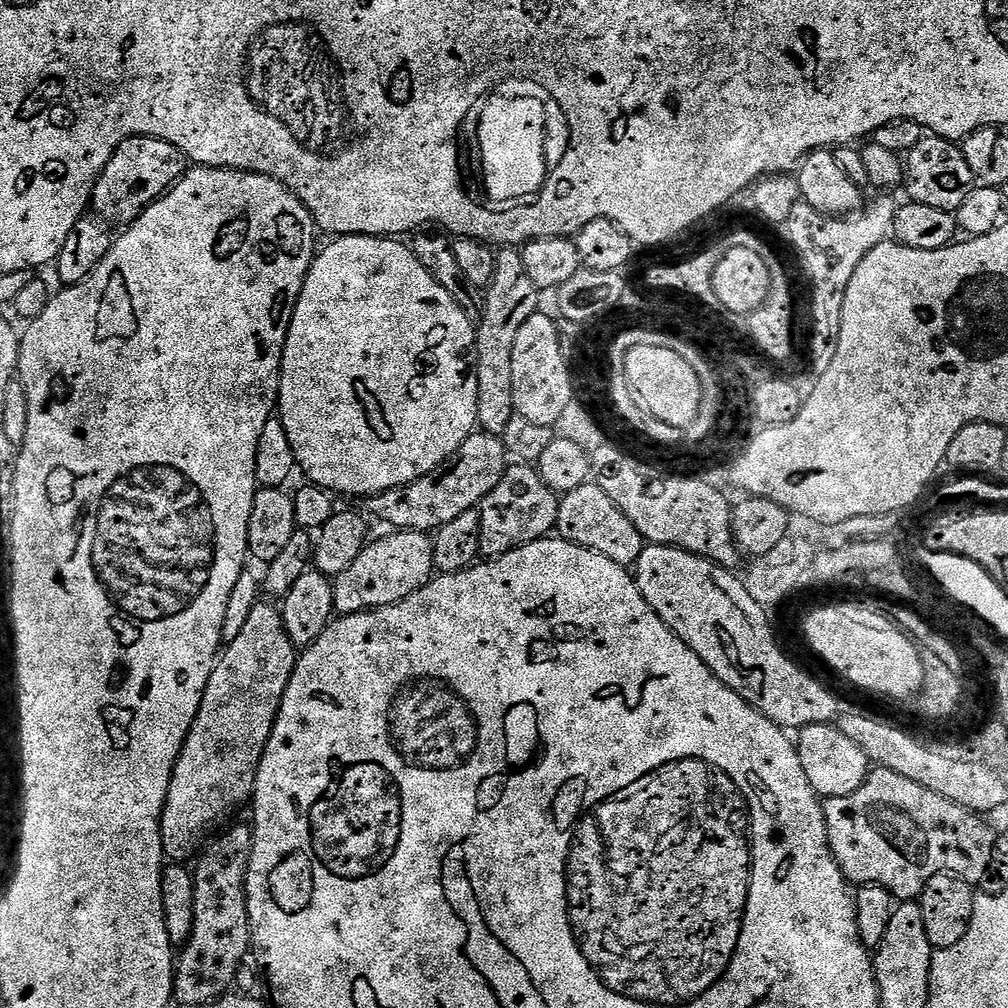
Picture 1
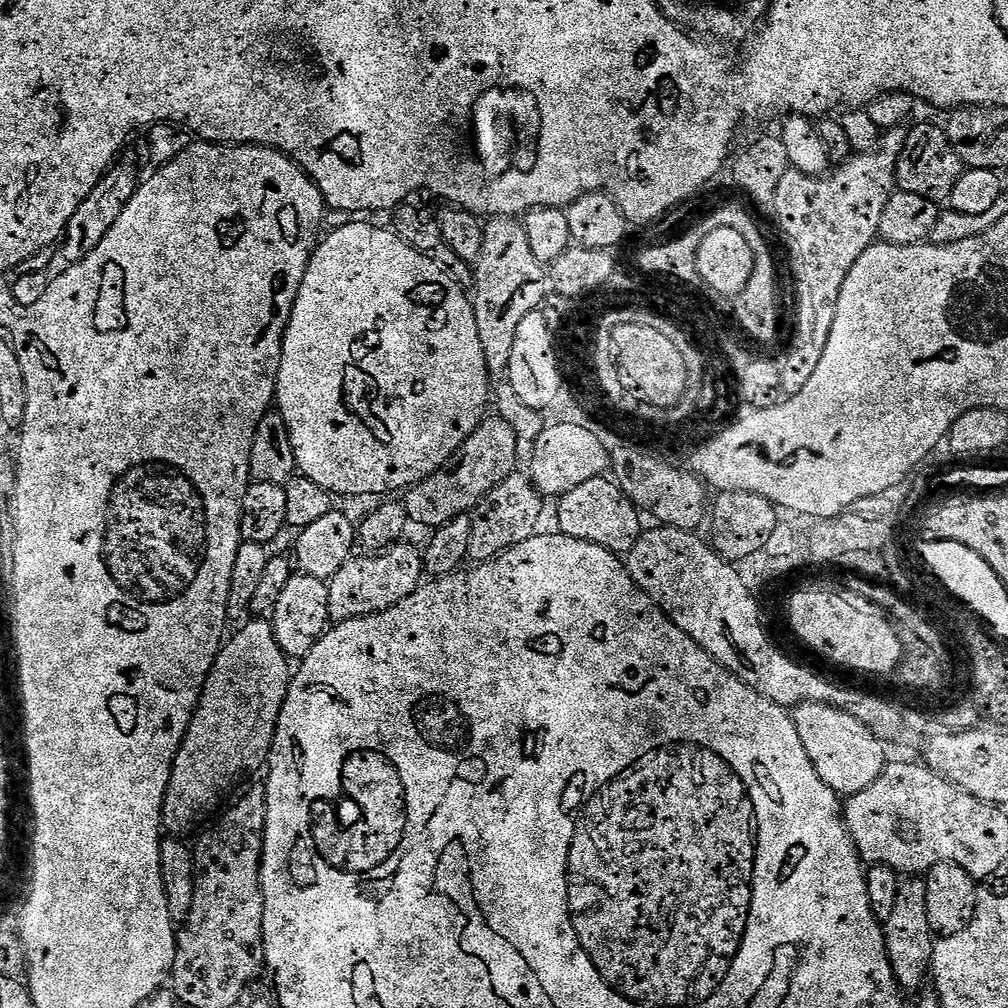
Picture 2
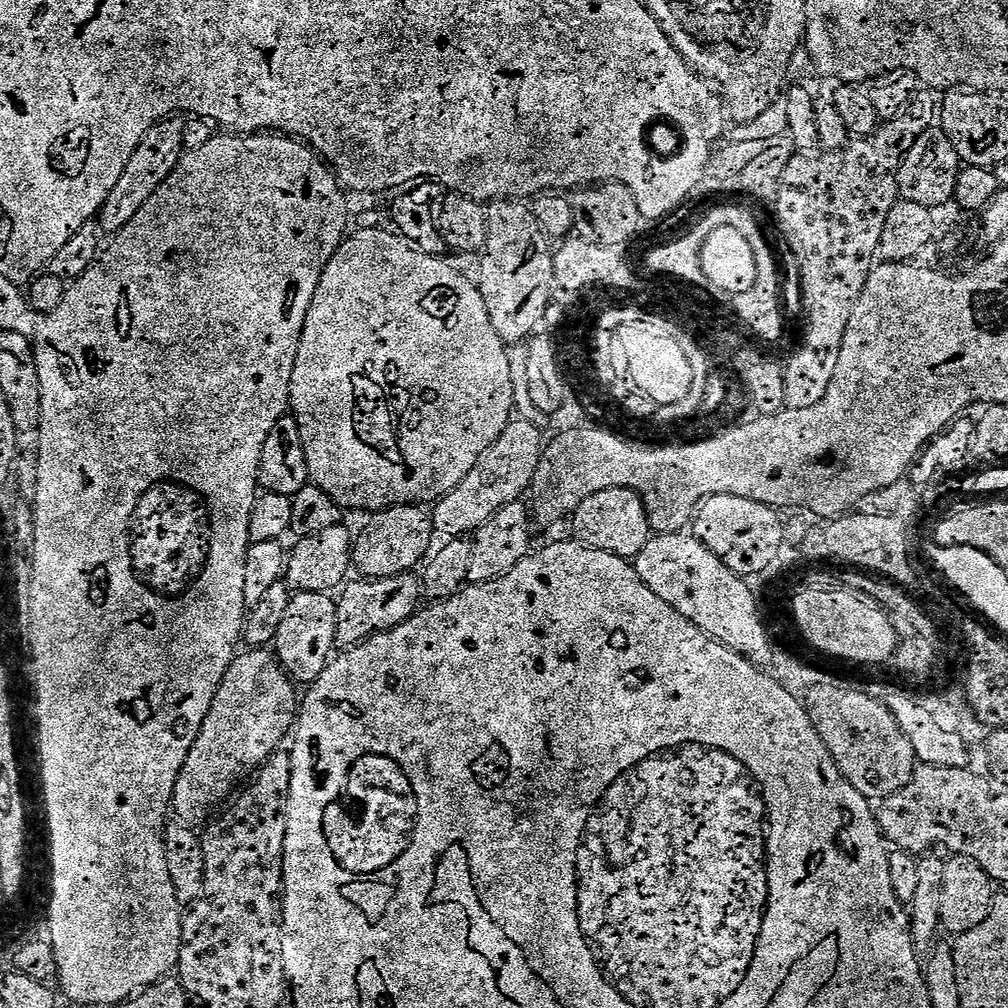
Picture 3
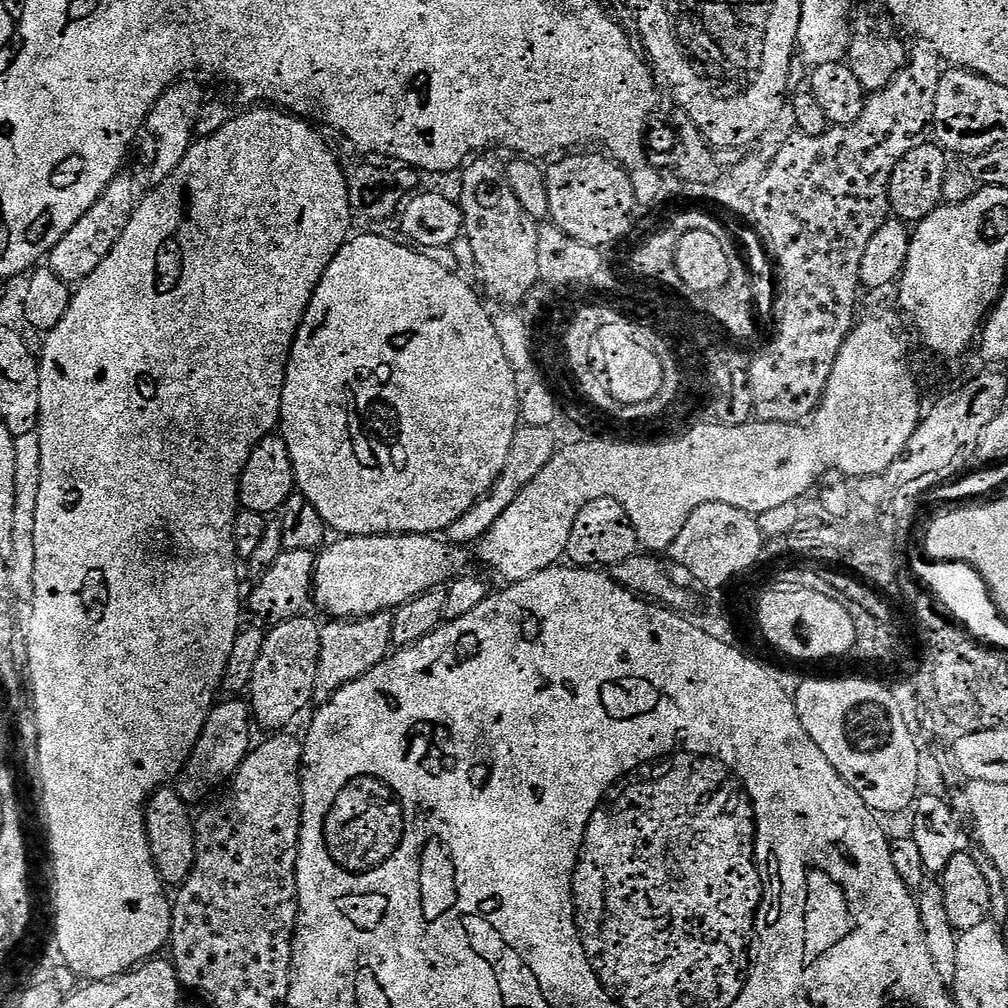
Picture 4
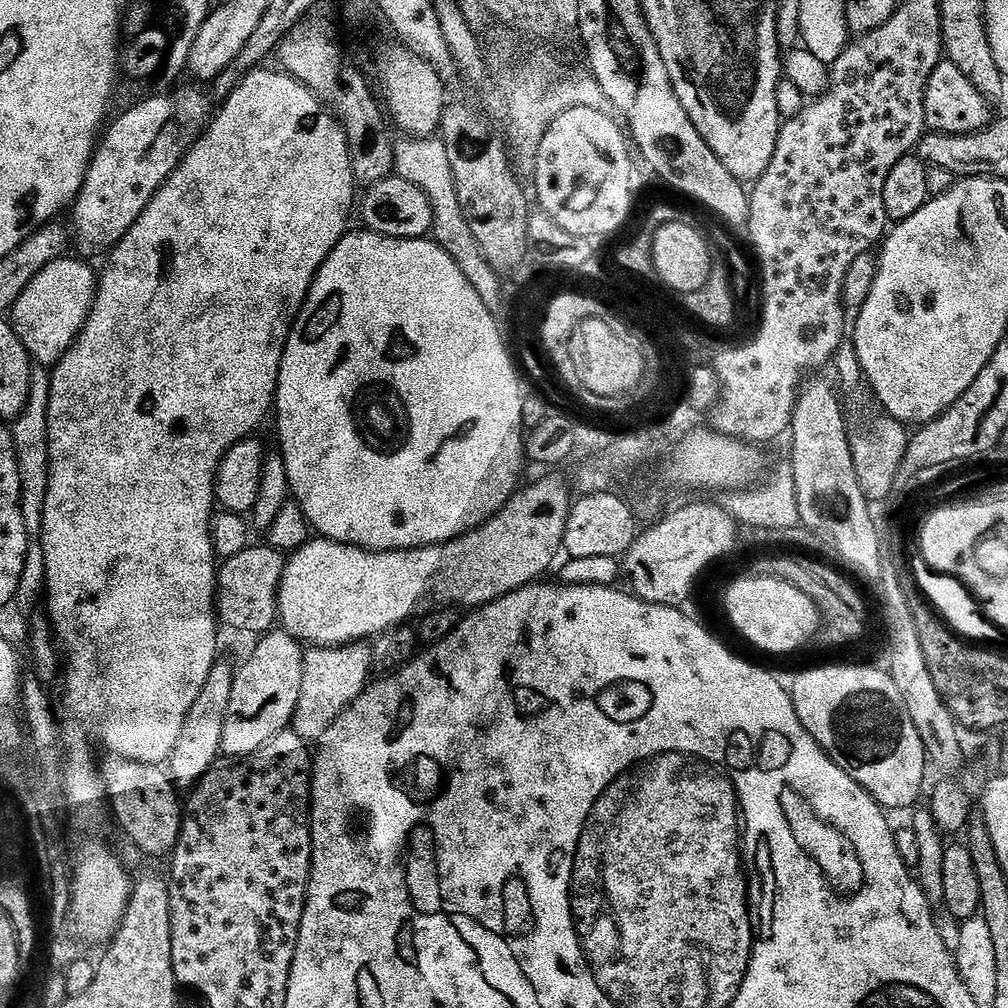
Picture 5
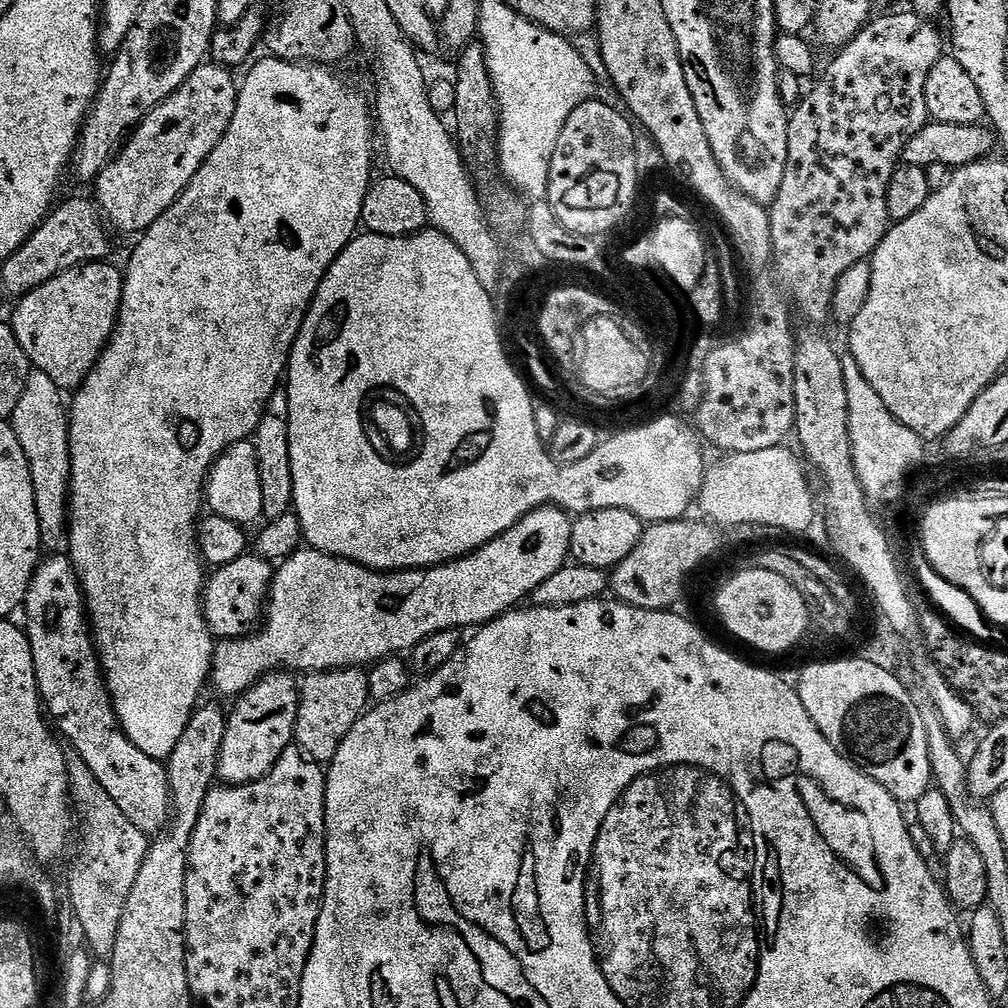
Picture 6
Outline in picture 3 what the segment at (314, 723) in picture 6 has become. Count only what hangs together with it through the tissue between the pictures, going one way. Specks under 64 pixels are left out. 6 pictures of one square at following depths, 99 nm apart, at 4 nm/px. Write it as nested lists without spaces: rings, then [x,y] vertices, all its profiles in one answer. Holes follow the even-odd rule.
[[[389,577],[377,580],[368,580],[364,586],[358,580],[347,579],[339,589],[336,601],[336,643],[341,649],[349,650],[364,641],[371,639],[372,636],[379,635],[380,632],[388,632],[392,628],[396,628],[399,624],[404,624],[411,617],[416,615],[418,605],[416,598],[420,596],[419,581],[412,580],[413,577]]]

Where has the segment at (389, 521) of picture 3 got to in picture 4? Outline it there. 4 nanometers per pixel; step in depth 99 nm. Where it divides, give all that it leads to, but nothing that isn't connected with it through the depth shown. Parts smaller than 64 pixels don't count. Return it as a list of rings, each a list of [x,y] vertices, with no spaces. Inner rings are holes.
[[[402,532],[393,534],[391,536],[344,536],[340,538],[337,544],[332,544],[324,553],[319,553],[316,562],[316,571],[314,573],[314,604],[317,604],[324,612],[329,612],[332,618],[350,618],[353,616],[372,615],[375,612],[387,612],[389,610],[397,610],[404,604],[408,604],[424,593],[439,589],[444,583],[443,580],[447,578],[452,572],[452,556],[448,553],[449,545],[436,534],[429,534],[427,532]]]

